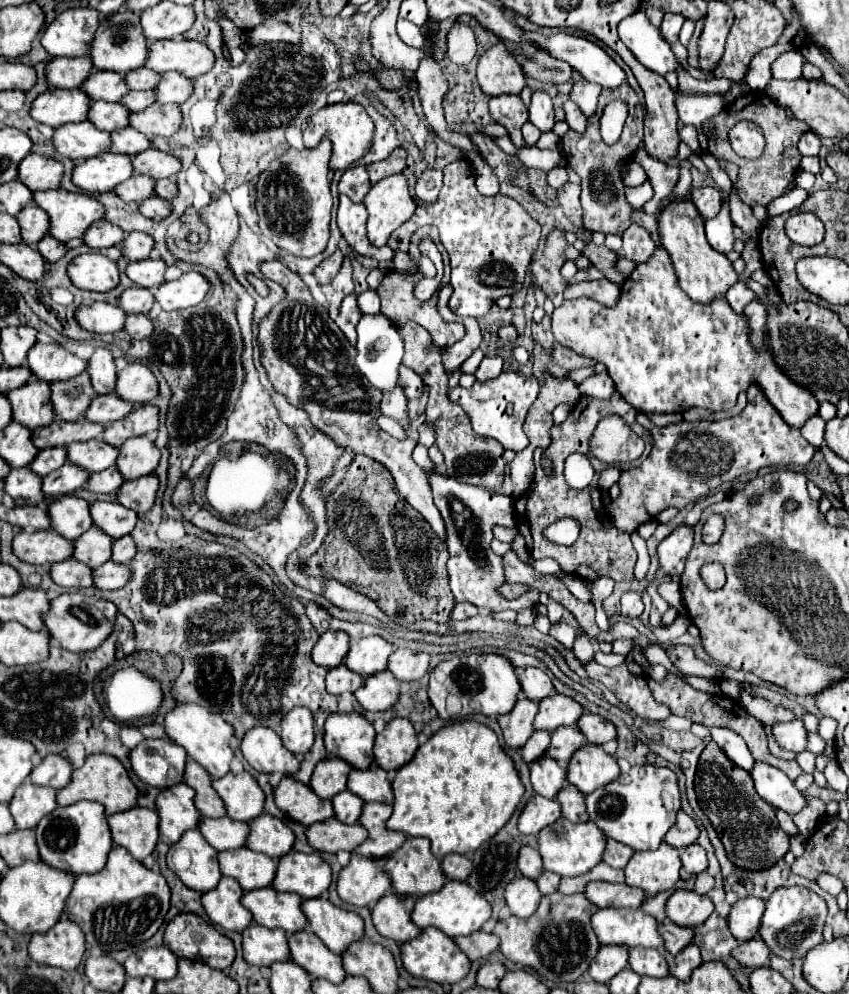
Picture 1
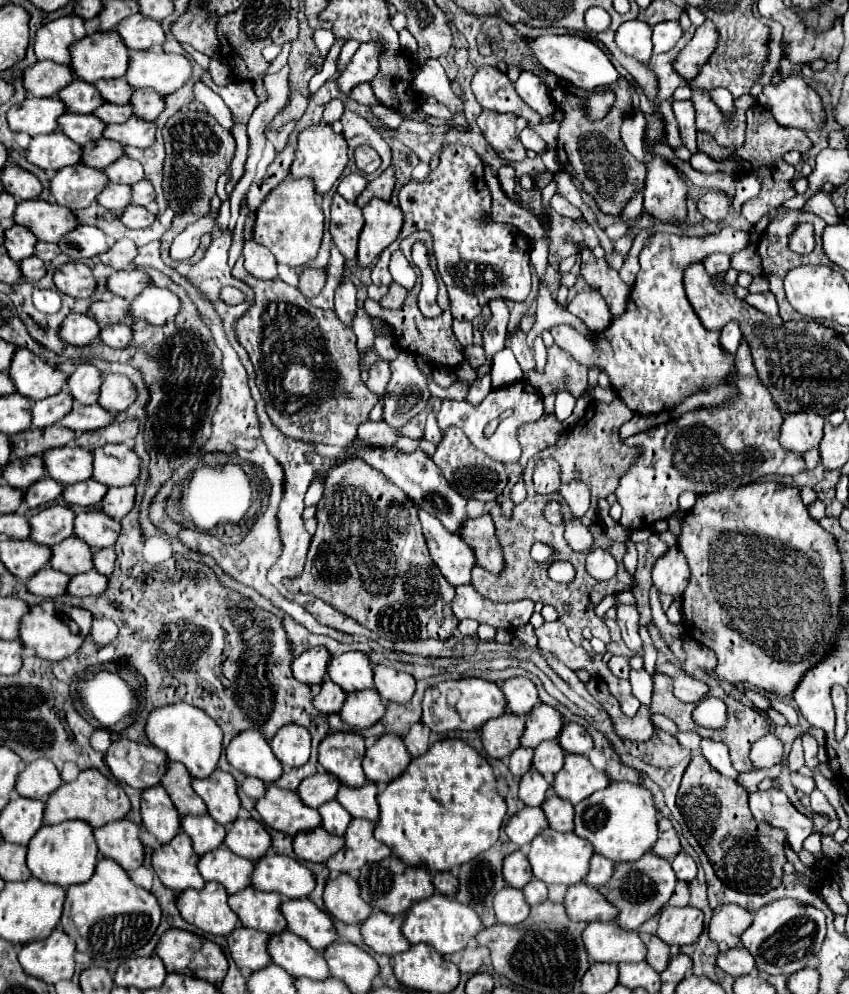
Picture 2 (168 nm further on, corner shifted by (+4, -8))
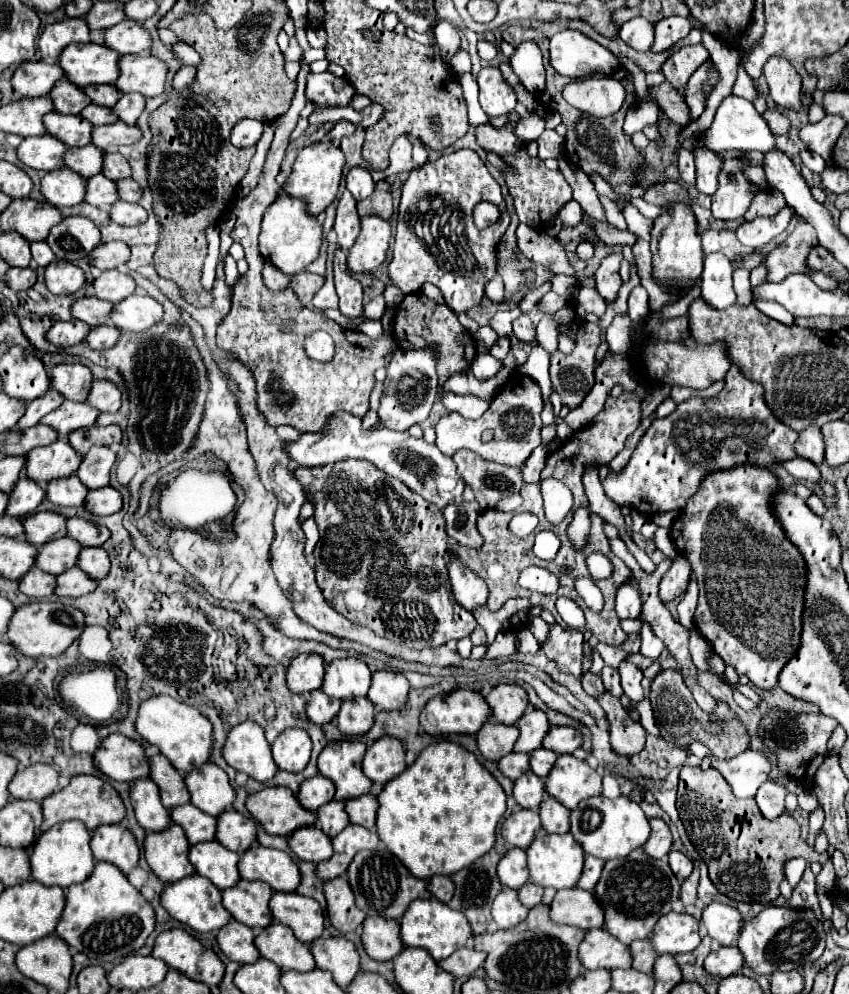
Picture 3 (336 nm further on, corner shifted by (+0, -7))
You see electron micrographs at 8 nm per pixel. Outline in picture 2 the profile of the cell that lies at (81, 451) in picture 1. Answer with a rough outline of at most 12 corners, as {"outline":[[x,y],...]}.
{"outline":[[78,445],[44,453],[62,485],[92,477],[94,455]]}

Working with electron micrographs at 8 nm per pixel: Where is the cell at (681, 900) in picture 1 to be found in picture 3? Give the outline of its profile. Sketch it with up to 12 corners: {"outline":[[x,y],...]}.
{"outline":[[690,914],[660,916],[652,930],[658,954],[692,952],[700,922]]}

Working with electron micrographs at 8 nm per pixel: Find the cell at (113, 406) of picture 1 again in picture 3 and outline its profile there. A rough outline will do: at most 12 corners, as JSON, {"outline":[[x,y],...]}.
{"outline":[[62,402],[42,424],[66,438],[88,428],[98,412],[88,404]]}

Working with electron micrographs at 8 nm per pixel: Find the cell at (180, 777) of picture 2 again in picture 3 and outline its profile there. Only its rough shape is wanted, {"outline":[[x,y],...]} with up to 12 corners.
{"outline":[[162,754],[150,756],[150,780],[166,808],[190,802],[184,776]]}

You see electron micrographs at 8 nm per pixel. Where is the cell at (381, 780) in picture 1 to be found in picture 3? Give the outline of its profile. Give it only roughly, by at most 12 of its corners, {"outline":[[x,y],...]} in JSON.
{"outline":[[370,794],[346,802],[350,824],[374,830],[378,800]]}

